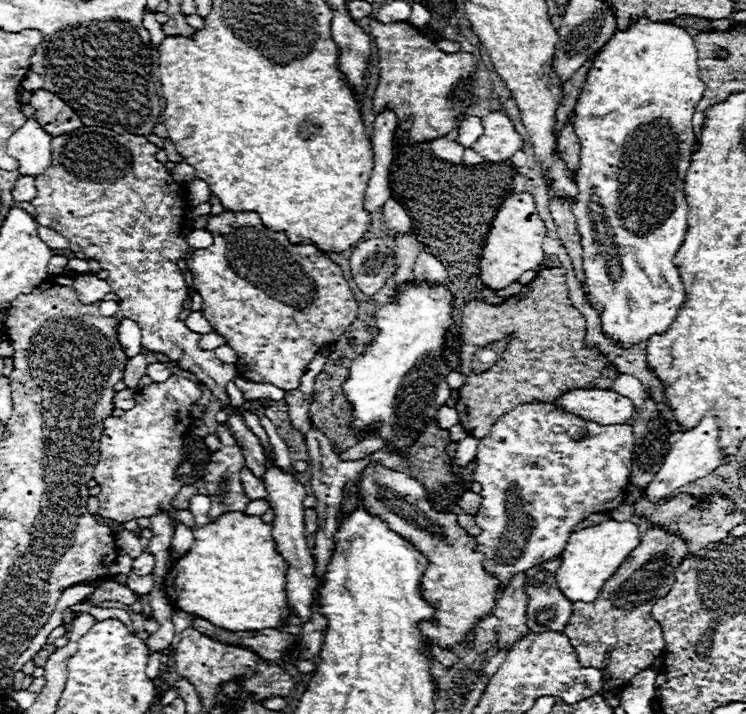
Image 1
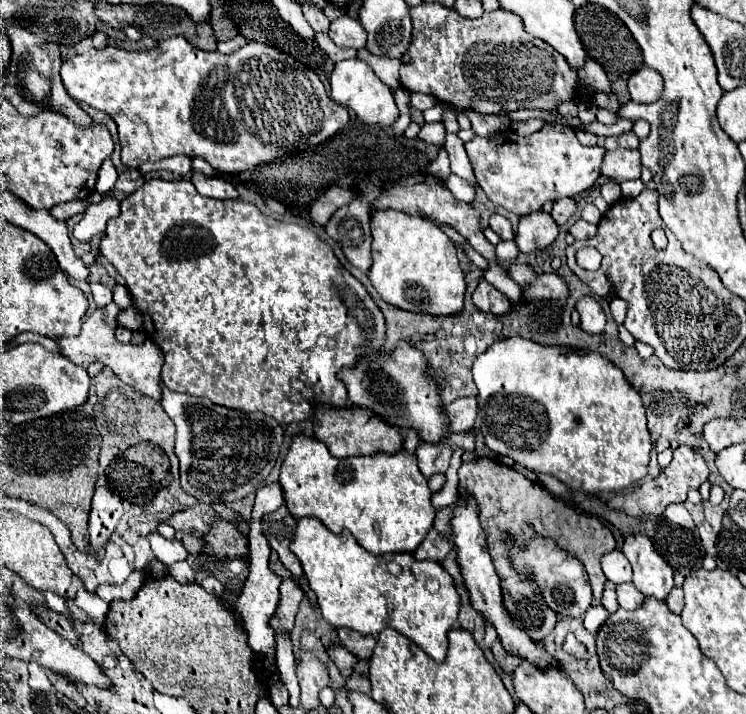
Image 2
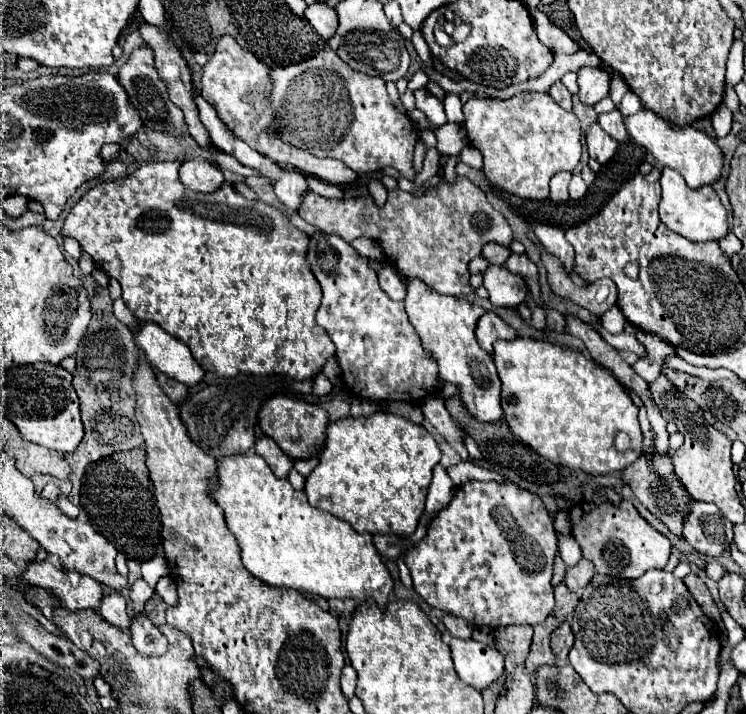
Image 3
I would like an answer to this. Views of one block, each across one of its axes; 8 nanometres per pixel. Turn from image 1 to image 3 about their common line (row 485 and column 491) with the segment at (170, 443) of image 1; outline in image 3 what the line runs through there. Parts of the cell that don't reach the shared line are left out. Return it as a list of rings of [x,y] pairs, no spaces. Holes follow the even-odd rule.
[[[530,92],[508,100],[470,98],[464,104],[468,140],[484,156],[486,178],[520,198],[546,200],[548,182],[558,172],[574,172],[582,156],[582,130],[574,112],[560,108],[550,94]]]

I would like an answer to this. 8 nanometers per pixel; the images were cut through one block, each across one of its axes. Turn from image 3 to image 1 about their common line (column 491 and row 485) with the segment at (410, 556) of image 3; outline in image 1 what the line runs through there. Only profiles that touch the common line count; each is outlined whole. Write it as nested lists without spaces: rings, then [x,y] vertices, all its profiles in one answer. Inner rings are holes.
[[[544,402],[520,404],[500,416],[488,438],[480,438],[474,458],[474,480],[482,484],[482,502],[474,514],[476,524],[482,530],[476,536],[476,550],[484,554],[484,570],[500,582],[498,588],[504,590],[512,576],[562,554],[568,534],[574,532],[578,522],[590,514],[610,512],[620,506],[630,482],[632,456],[634,434],[630,424],[602,426]]]

